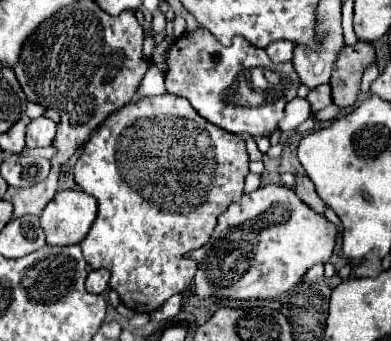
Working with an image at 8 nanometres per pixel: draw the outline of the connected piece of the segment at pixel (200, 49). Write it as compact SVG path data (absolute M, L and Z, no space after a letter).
M198 27L196 31L186 31L182 37L178 37L170 49L166 59L166 89L168 93L186 97L192 107L210 123L234 131L234 135L270 135L274 129L278 129L278 123L284 119L284 107L288 101L296 97L296 89L300 85L298 73L294 71L292 63L272 63L266 55L266 49L254 47L252 43L246 43L240 35L232 39L232 45L224 47L206 31L204 27Z

